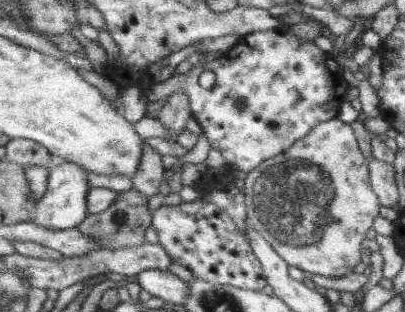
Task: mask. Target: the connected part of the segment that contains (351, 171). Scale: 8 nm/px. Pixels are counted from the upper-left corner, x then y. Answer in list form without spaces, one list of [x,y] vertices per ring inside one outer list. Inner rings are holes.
[[[337,118],[319,123],[306,137],[296,141],[286,152],[264,161],[258,165],[256,170],[248,172],[244,185],[249,224],[256,227],[256,230],[259,230],[266,237],[266,240],[284,257],[289,265],[312,274],[343,276],[353,272],[356,264],[362,262],[362,242],[364,242],[366,234],[372,228],[373,218],[378,216],[379,200],[376,200],[375,192],[372,190],[370,160],[362,154],[362,150],[358,146],[358,140],[356,140],[356,134],[354,134],[350,123],[342,122]]]

